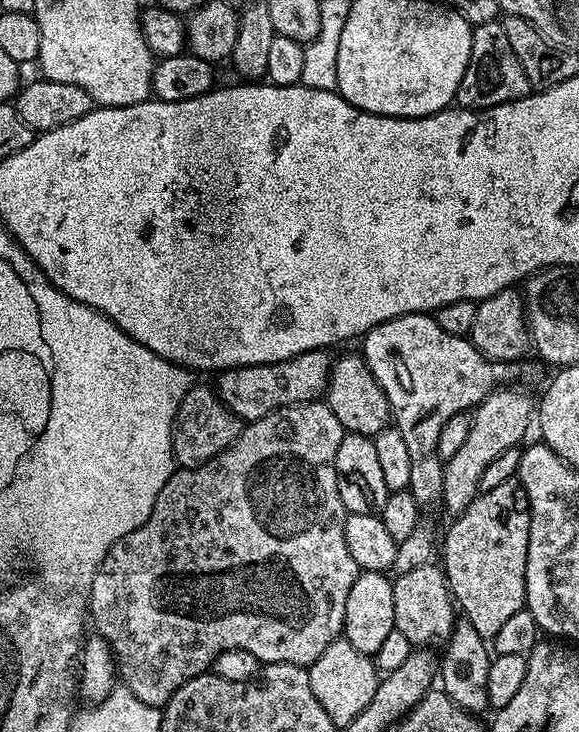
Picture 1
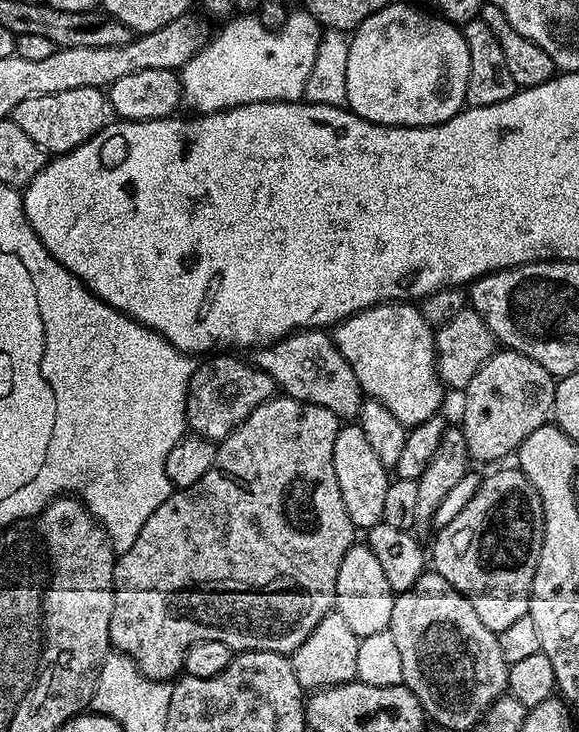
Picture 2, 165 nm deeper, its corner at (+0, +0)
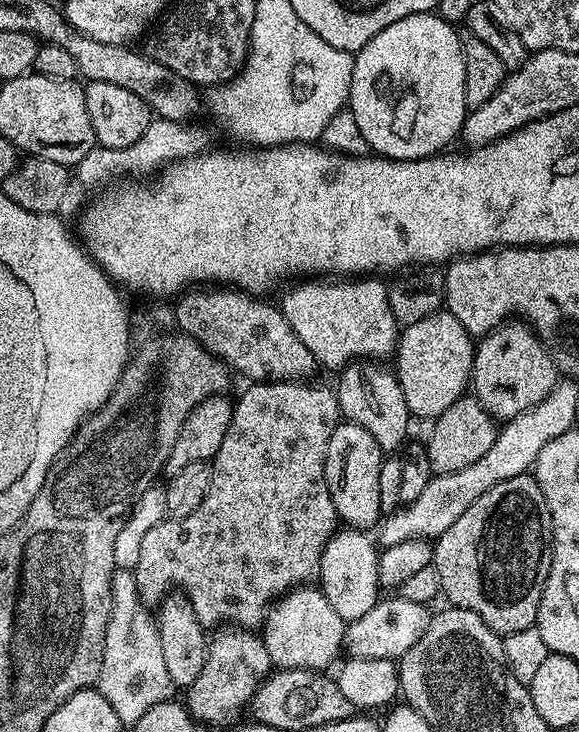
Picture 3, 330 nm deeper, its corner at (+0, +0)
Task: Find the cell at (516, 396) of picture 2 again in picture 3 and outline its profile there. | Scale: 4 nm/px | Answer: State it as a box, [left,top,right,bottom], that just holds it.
[472,322,560,420]

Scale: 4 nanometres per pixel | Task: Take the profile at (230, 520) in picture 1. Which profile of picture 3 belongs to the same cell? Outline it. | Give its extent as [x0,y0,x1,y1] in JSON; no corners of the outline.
[134,382,341,630]

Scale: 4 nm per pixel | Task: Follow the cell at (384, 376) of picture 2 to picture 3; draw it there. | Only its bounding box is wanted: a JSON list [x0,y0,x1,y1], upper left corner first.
[278,278,398,370]

